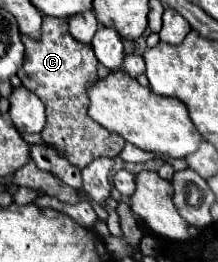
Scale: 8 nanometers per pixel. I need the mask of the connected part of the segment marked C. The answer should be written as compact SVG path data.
M43 16L41 38L31 40L23 36L23 44L25 62L17 76L21 78L21 84L37 94L45 104L47 124L41 132L43 142L51 144L59 154L63 154L65 160L69 160L79 170L83 170L97 158L115 158L123 150L125 140L99 126L87 114L87 84L97 78L97 58L91 46L83 46L69 34L67 20L51 16Z

